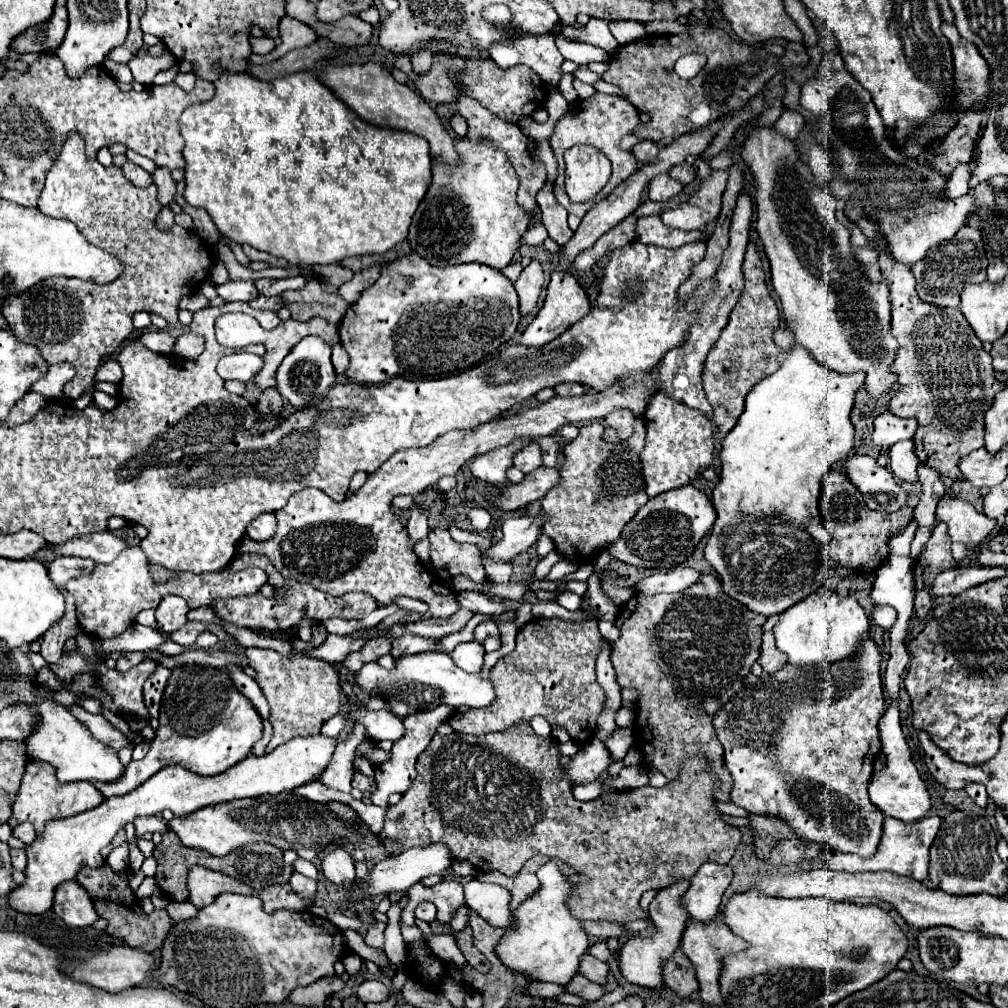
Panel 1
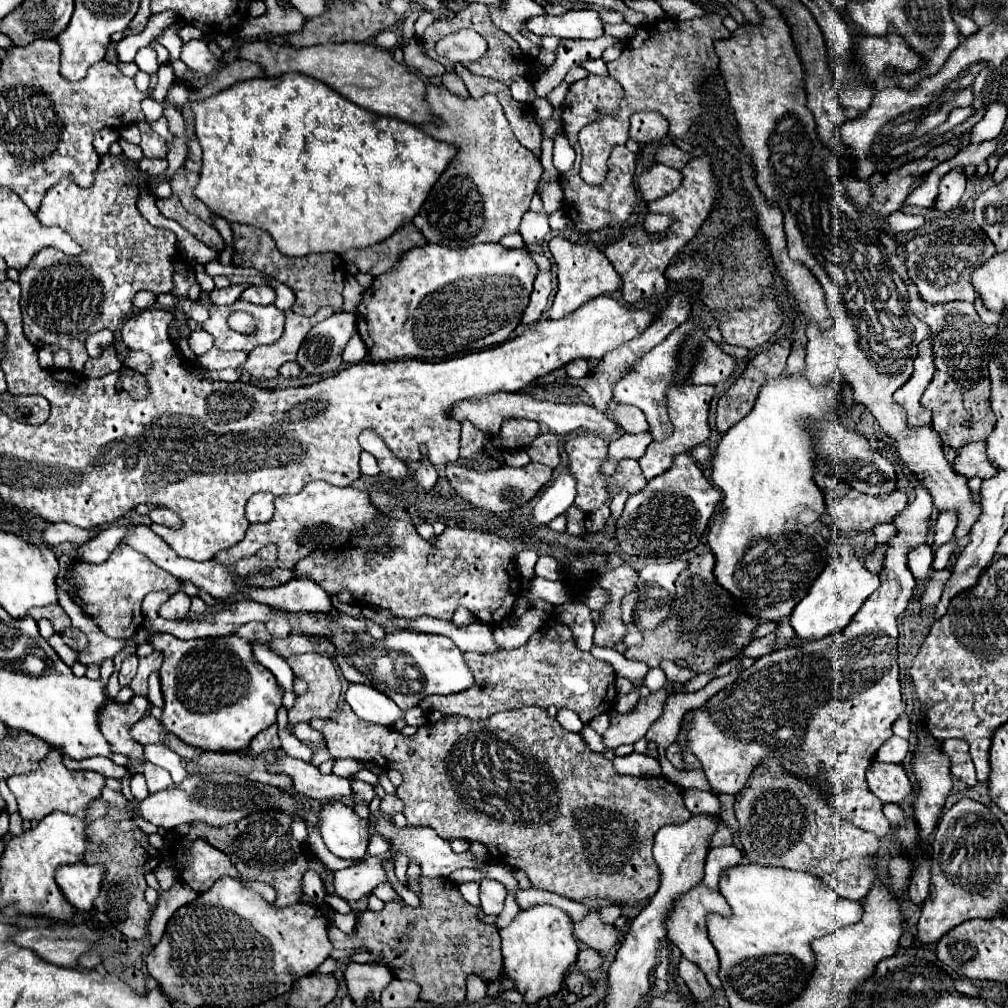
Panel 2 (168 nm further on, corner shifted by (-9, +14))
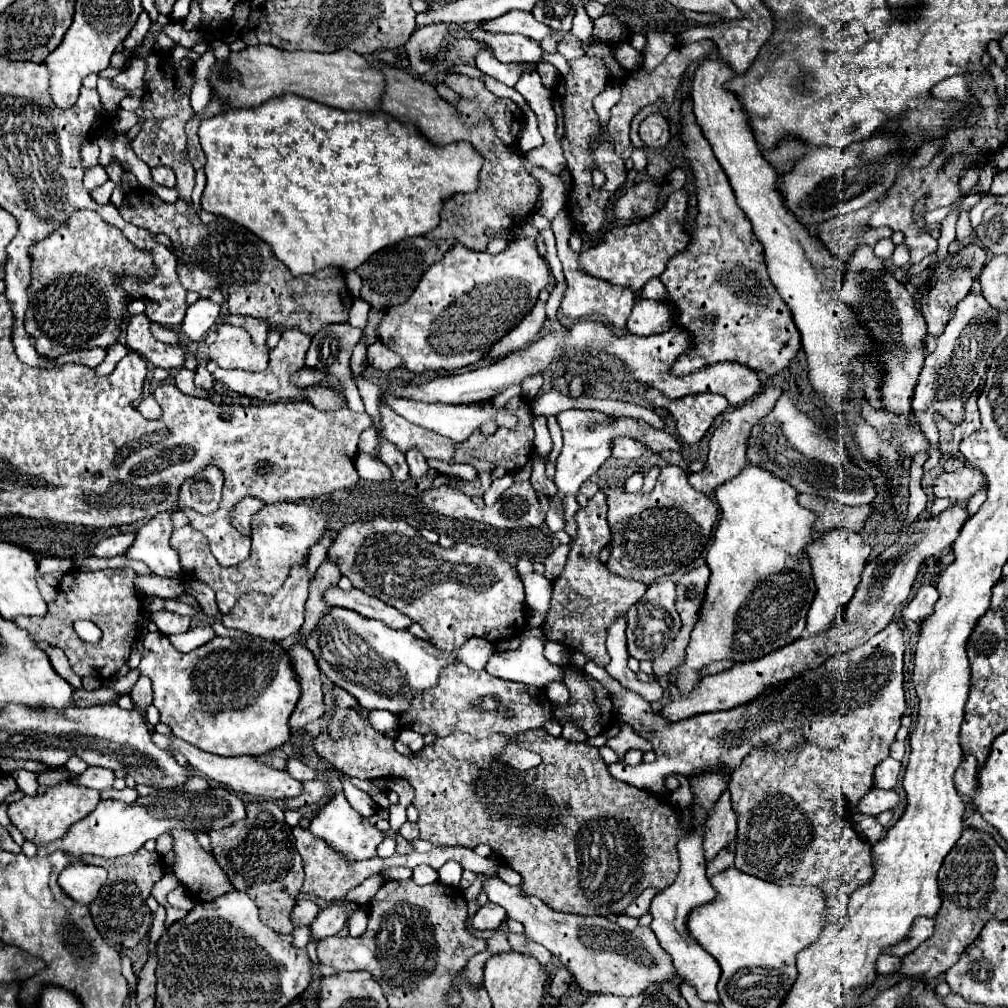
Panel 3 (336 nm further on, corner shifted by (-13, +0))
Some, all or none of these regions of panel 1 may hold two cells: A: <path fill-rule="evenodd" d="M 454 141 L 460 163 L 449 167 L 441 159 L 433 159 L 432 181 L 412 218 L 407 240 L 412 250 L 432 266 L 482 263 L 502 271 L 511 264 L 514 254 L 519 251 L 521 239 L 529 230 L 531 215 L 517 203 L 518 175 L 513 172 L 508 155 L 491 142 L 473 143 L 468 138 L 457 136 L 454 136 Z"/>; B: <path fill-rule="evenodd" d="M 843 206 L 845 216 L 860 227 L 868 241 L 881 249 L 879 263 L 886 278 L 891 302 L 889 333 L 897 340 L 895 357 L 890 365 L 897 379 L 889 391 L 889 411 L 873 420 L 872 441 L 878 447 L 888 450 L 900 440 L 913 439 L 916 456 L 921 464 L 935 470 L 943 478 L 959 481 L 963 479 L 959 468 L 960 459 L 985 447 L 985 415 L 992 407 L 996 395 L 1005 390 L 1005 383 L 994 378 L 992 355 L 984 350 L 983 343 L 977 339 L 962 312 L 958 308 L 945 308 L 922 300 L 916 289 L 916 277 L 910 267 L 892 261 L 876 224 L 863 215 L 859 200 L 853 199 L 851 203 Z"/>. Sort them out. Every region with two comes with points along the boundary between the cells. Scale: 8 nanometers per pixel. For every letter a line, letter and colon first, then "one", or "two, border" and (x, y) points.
A: one
B: two, border (888, 411), (894, 414), (906, 415), (916, 421), (913, 438)

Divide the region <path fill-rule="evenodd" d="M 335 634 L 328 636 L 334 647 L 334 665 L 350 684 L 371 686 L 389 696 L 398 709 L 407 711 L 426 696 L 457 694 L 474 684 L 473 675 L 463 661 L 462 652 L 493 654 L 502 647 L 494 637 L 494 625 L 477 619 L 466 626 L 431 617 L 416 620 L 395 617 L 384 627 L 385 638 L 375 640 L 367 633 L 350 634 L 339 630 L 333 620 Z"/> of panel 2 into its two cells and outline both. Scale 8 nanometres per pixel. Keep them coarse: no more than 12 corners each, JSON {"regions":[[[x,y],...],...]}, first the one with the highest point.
{"regions":[[[395,617],[382,629],[413,629],[450,638],[462,652],[502,650],[494,625],[477,619],[458,626],[431,617]],[[328,636],[350,684],[407,711],[474,684],[450,638]]]}

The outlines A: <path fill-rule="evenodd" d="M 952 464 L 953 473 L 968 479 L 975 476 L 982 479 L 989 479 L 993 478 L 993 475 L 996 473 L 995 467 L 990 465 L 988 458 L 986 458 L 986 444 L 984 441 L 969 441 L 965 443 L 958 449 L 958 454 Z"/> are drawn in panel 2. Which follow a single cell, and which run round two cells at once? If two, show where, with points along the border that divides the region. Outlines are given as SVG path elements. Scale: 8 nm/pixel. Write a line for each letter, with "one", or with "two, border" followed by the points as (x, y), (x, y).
A: one

